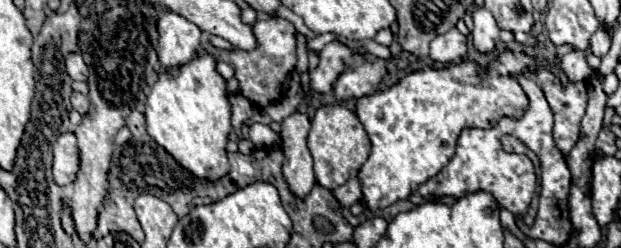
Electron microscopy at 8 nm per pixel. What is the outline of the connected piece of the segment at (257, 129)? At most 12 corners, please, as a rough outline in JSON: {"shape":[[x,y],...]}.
{"shape":[[250,124],[250,140],[256,148],[272,148],[280,136],[266,124]]}

